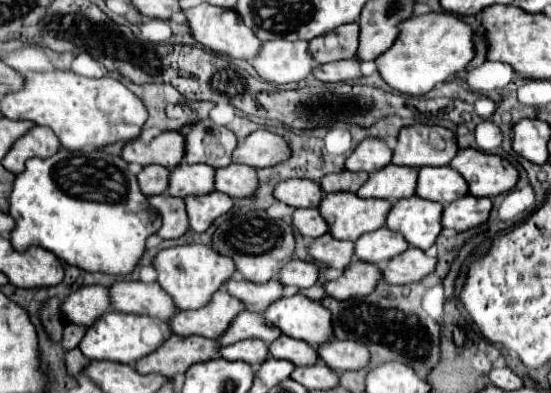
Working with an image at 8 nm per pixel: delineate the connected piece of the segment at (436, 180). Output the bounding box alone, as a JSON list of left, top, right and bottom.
[416,166,466,204]

